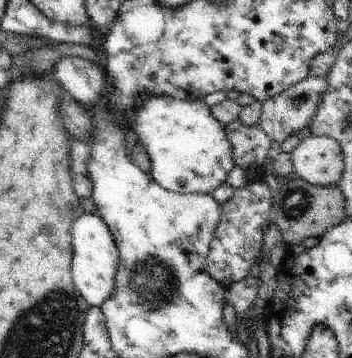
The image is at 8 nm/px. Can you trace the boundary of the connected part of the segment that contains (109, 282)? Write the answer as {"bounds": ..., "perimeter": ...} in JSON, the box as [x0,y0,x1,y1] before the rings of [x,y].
{"bounds":[71,213,120,308],"perimeter":[[[83,213],[72,223],[71,234],[74,248],[71,272],[75,288],[87,301],[90,307],[100,308],[100,306],[114,293],[116,287],[116,274],[119,270],[120,254],[115,237],[101,215],[89,213]]]}

